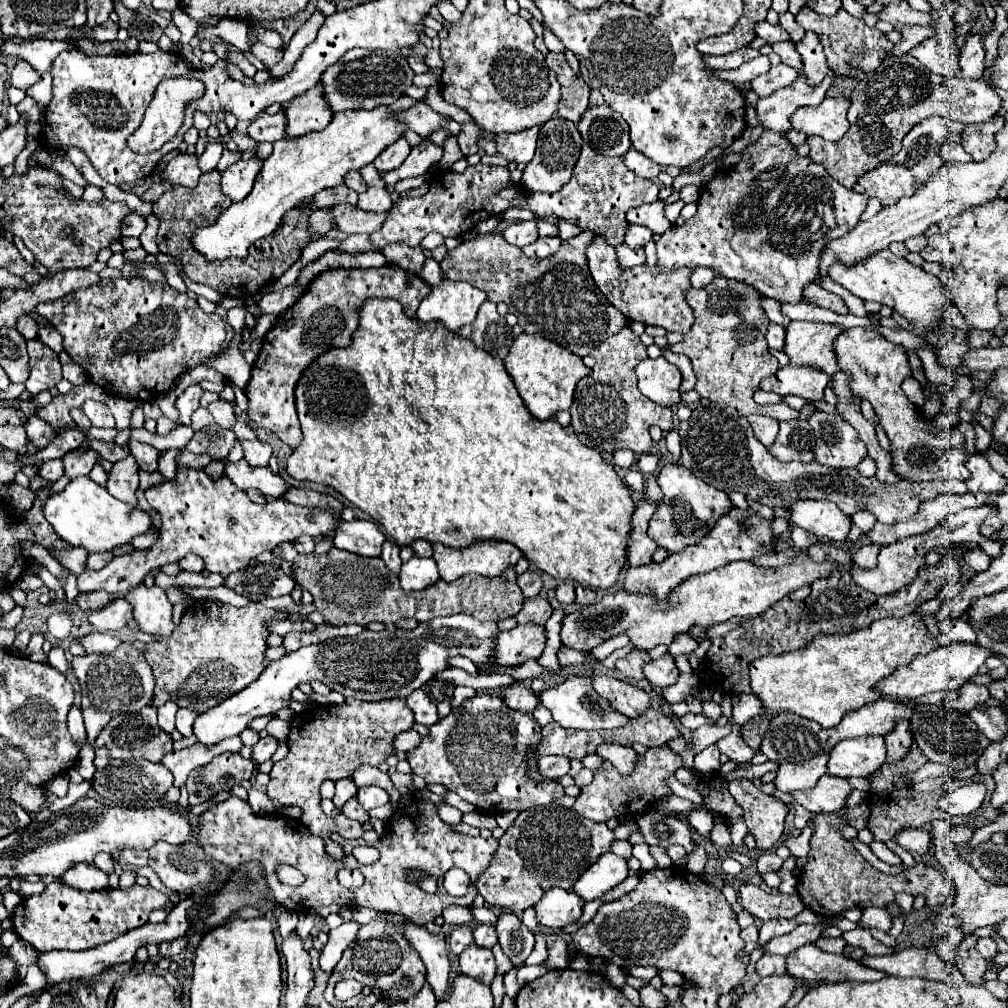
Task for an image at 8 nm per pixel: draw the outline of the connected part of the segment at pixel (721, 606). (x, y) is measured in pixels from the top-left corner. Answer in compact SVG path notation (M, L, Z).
M800 553L790 565L784 567L758 567L752 561L726 563L726 567L688 577L686 581L678 583L678 587L674 587L674 591L670 591L670 595L666 595L662 601L656 601L654 593L638 595L620 589L616 593L604 595L598 603L578 607L564 615L560 631L562 645L590 653L606 639L628 633L634 649L650 651L656 645L670 645L676 635L688 633L694 625L708 629L714 623L722 623L732 617L762 615L770 605L788 597L792 591L804 585L812 585L816 579L830 575L834 567L838 567L838 563L816 563L808 557L808 553Z

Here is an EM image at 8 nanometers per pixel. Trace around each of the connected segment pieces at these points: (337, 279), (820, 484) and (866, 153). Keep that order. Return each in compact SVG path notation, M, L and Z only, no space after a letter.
M384 265L378 269L330 269L312 279L308 285L306 293L302 295L300 301L296 301L288 311L278 315L276 325L266 333L262 341L260 355L256 363L252 365L252 377L246 387L246 397L248 397L248 415L254 423L258 423L264 429L270 429L282 443L286 443L290 449L298 447L302 441L302 431L300 431L300 421L296 415L296 405L294 405L294 387L298 385L298 379L302 377L302 371L318 357L330 351L332 347L348 347L352 343L352 333L358 329L358 311L364 301L378 297L378 299L396 299L402 303L402 309L408 317L416 315L416 309L420 301L430 293L430 285L424 283L418 275L410 275L402 271L398 265Z
M708 405L694 407L692 417L680 423L682 457L680 463L688 467L698 479L714 485L716 489L730 493L740 491L754 501L768 507L784 507L798 499L826 499L836 503L846 515L854 515L860 509L868 509L880 523L894 523L910 519L922 501L936 499L942 493L968 493L964 481L946 479L934 483L882 483L876 477L864 477L856 469L830 469L816 461L778 461L766 447L754 437L754 431L744 415L738 415L734 407Z
M910 53L908 55L892 55L882 61L882 65L864 75L852 91L850 105L850 129L848 133L832 143L822 137L808 137L810 159L824 165L832 179L836 179L846 189L852 189L854 183L866 173L884 163L888 163L902 147L904 135L924 117L932 117L938 111L932 107L940 107L940 103L948 105L949 117L964 125L980 123L994 117L1000 111L1000 97L992 87L988 87L982 79L970 81L964 77L942 77L926 71L922 63L918 63Z

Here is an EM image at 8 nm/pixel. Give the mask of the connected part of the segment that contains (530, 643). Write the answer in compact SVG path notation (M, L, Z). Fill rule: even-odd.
M516 625L510 631L498 633L488 665L490 667L516 667L528 659L540 657L544 647L546 647L544 627Z

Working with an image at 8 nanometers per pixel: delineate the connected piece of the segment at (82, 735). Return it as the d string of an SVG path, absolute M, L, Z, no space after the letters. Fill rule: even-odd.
M80 707L70 709L70 713L68 713L68 731L70 731L72 739L82 747L82 743L86 739L86 731L84 731L84 721L82 721Z

